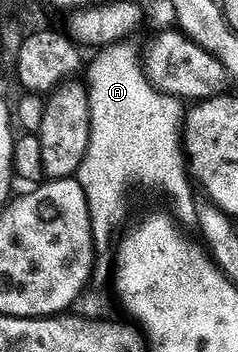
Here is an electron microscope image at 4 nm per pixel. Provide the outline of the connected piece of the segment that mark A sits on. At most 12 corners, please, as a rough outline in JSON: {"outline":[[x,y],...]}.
{"outline":[[113,44],[85,73],[91,139],[75,176],[94,246],[127,195],[169,195],[199,205],[184,104],[147,85],[140,50]]}

